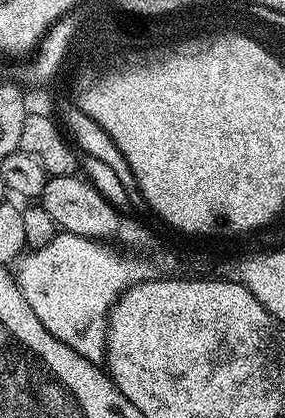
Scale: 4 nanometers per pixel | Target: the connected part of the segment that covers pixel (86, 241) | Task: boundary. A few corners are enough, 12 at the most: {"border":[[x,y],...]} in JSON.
{"border":[[58,232],[17,263],[40,324],[98,364],[124,252]]}

